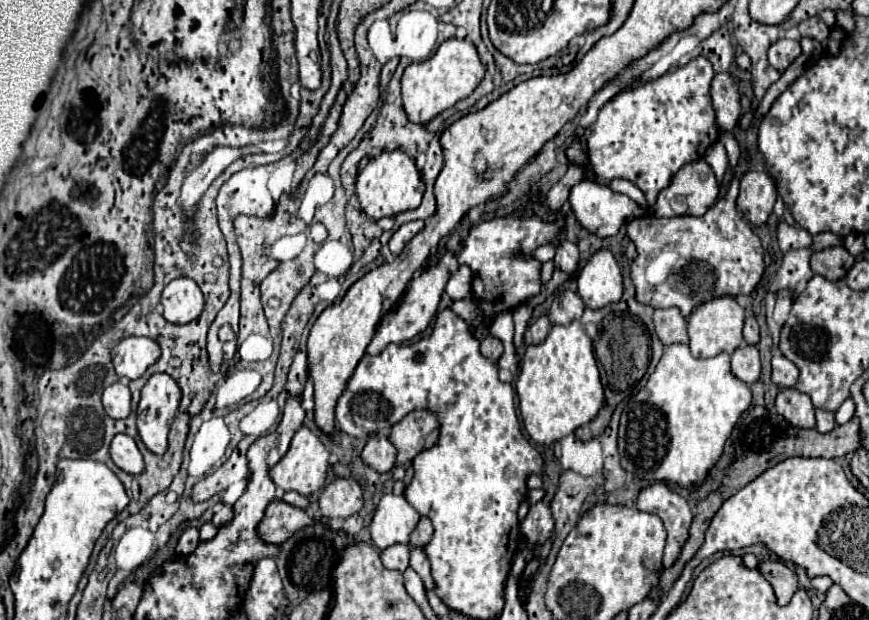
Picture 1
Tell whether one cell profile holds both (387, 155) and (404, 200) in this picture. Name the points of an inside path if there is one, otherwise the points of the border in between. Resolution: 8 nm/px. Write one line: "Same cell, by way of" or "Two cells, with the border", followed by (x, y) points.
Same cell, by way of (389, 167), (400, 201)

